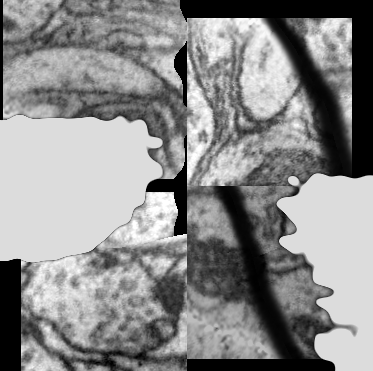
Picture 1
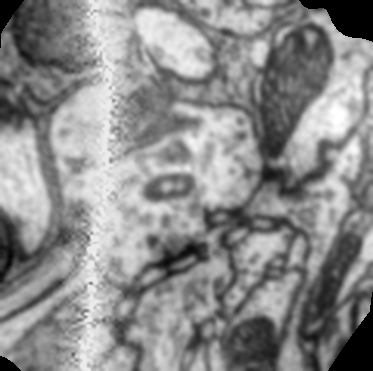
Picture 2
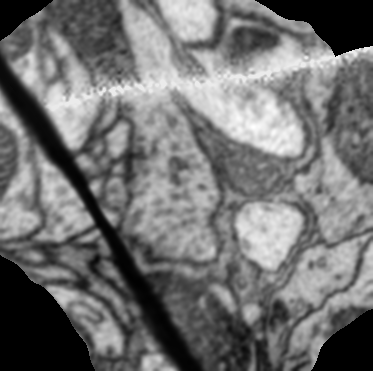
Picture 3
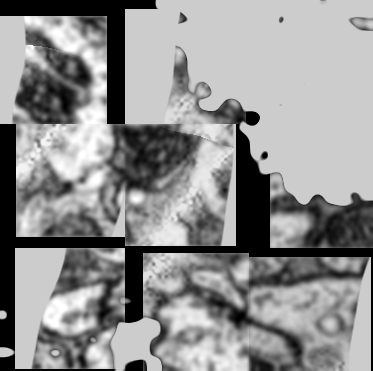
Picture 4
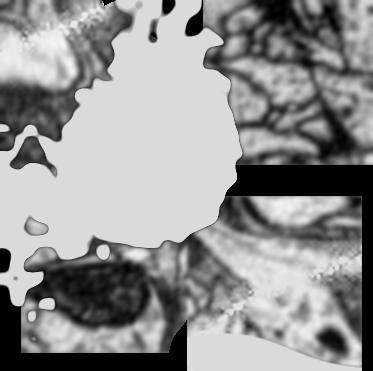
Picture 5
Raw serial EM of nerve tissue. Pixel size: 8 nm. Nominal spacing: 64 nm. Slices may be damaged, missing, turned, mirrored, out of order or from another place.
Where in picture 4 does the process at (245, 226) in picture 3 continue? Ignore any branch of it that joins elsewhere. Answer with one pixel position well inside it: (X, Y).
(80, 134)

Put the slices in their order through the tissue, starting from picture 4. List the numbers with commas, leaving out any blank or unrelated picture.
4, 1, 2, 5, 3

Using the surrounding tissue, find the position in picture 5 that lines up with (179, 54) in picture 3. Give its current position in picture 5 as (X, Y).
(291, 241)

